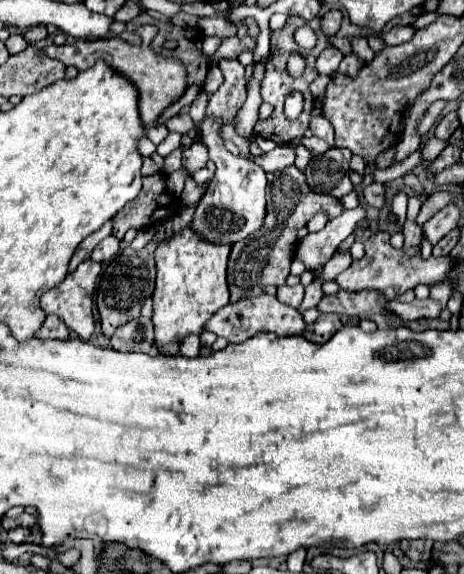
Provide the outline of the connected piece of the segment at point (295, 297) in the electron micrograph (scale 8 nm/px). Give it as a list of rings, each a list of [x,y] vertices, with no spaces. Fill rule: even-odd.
[[[298,283],[298,285],[294,285],[294,287],[282,285],[282,287],[276,289],[276,297],[278,297],[278,301],[282,301],[282,303],[286,303],[286,305],[298,307],[300,301],[302,301],[302,297],[304,297],[304,287],[302,287],[302,283]]]

